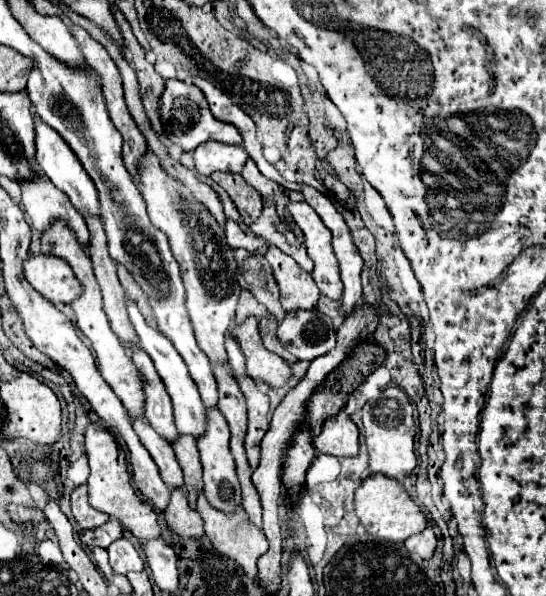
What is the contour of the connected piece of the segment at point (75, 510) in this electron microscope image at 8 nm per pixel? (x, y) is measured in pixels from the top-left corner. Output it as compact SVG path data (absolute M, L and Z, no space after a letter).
M86 484L74 488L72 492L72 516L74 520L78 522L80 528L98 528L102 526L104 522L108 522L108 514L104 512L98 512L94 510L90 504L88 504L88 494L86 494Z

